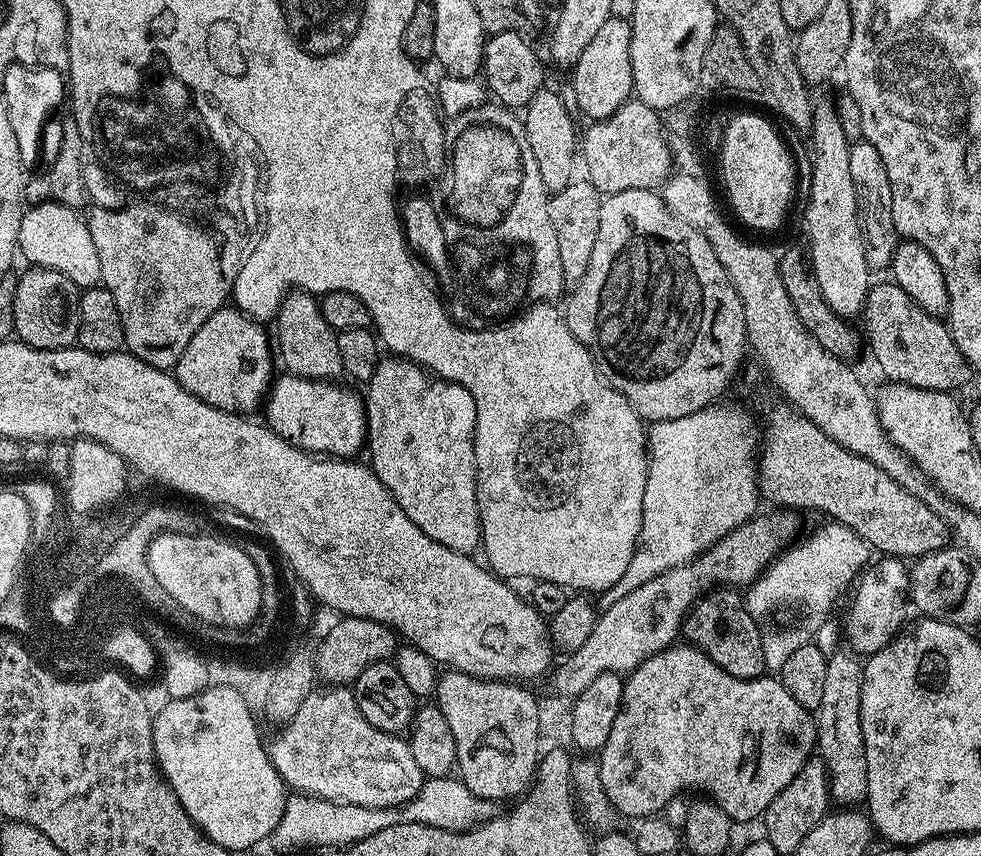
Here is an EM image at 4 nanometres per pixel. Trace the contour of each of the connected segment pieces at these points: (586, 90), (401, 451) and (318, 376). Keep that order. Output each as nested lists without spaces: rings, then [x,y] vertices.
[[[611,16],[594,34],[594,39],[582,50],[582,58],[571,69],[572,92],[576,95],[576,104],[592,122],[604,120],[618,106],[622,106],[633,95],[632,67],[630,66],[630,38],[632,25],[627,20]]]
[[[389,355],[381,359],[366,384],[366,415],[368,434],[366,452],[372,455],[370,466],[378,478],[390,490],[390,494],[406,510],[406,518],[430,534],[434,542],[442,542],[455,552],[472,554],[481,547],[480,507],[476,497],[476,459],[474,458],[474,430],[476,411],[474,398],[466,386],[449,380],[441,380],[429,374],[413,360]]]
[[[289,291],[275,314],[275,324],[274,340],[278,345],[278,356],[279,359],[280,356],[284,359],[284,364],[288,367],[285,369],[289,373],[301,376],[304,380],[329,382],[340,378],[336,376],[345,375],[342,354],[339,353],[338,348],[337,331],[330,327],[326,318],[322,318],[319,299],[313,293]]]

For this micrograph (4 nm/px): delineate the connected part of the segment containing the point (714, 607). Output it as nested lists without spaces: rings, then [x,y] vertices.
[[[720,586],[705,592],[685,615],[682,636],[687,643],[695,644],[714,663],[722,666],[726,674],[743,680],[755,680],[766,672],[762,650],[764,636],[756,625],[757,617],[746,607],[745,597],[736,592],[739,591],[732,586]]]

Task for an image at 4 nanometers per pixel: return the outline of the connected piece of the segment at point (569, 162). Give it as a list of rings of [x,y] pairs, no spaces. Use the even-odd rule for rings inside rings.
[[[545,86],[538,94],[534,94],[528,107],[523,109],[522,121],[542,182],[549,193],[554,193],[565,188],[574,179],[572,171],[578,168],[578,128],[576,132],[576,124],[572,121],[563,98],[558,93],[551,92],[550,88]]]

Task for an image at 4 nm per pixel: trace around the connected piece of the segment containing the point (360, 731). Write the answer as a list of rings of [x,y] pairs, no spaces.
[[[324,686],[324,689],[313,690],[309,692],[308,697],[302,702],[302,706],[298,706],[298,714],[294,714],[290,718],[288,724],[283,725],[279,729],[280,732],[273,738],[272,744],[270,740],[270,755],[272,764],[278,770],[278,774],[284,780],[285,785],[289,789],[295,790],[297,793],[305,796],[319,796],[322,799],[340,801],[344,804],[357,804],[364,807],[398,807],[410,802],[418,794],[420,788],[423,788],[425,782],[425,774],[418,766],[418,762],[414,762],[414,754],[410,754],[407,739],[401,738],[399,735],[391,732],[383,732],[374,726],[370,726],[370,722],[366,722],[366,718],[362,714],[362,710],[358,710],[358,702],[356,701],[356,693],[348,686]]]

